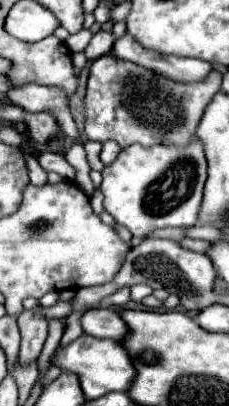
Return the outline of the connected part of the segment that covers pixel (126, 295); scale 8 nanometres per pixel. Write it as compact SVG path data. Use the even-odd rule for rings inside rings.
M120 288L114 294L106 296L98 306L94 308L126 308L126 304L130 302L130 288Z

